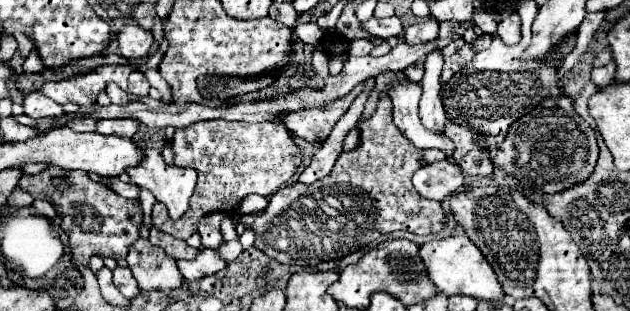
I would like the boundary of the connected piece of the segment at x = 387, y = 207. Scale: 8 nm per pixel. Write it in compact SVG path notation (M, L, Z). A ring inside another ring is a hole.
M383 96L379 100L375 114L363 122L359 134L359 146L351 152L341 152L329 176L317 180L315 184L311 184L311 188L299 182L283 186L271 196L269 206L263 212L241 216L241 222L257 232L255 246L261 252L283 264L297 264L317 270L321 262L331 262L331 268L341 270L341 262L345 258L347 264L353 264L367 252L367 246L377 240L377 232L389 234L395 230L409 230L415 234L437 234L447 226L447 212L441 208L441 204L421 198L411 184L411 176L415 174L415 170L443 160L445 154L439 150L415 148L403 136L403 132L393 122L393 106L389 96Z

